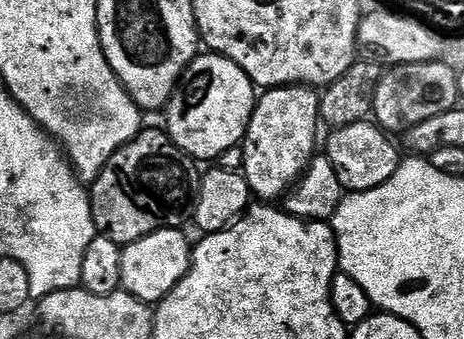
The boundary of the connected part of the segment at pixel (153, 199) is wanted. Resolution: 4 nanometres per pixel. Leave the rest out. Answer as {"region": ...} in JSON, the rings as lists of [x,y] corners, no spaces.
{"region":[[[143,128],[138,136],[120,147],[120,151],[108,159],[88,189],[95,230],[101,236],[112,239],[112,243],[123,247],[161,229],[182,229],[185,221],[189,222],[194,216],[194,201],[198,198],[200,180],[199,174],[194,174],[195,162],[186,156],[183,149],[177,149],[161,128],[158,129]]]}

